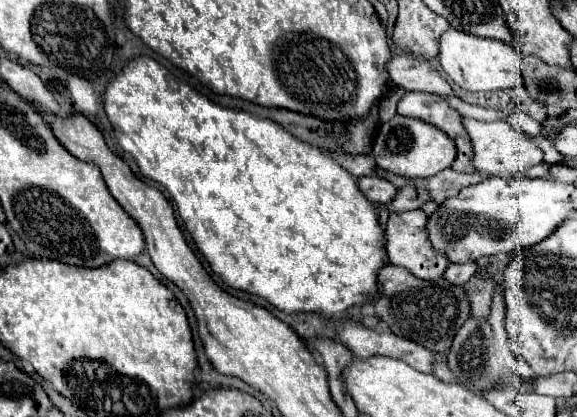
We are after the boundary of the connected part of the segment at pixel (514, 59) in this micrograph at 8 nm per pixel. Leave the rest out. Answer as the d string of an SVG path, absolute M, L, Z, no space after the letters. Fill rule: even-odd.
M450 28L440 36L438 44L440 44L440 66L464 90L470 90L470 92L508 90L522 80L520 76L522 54L516 48L506 46L504 42L474 38L470 34Z

